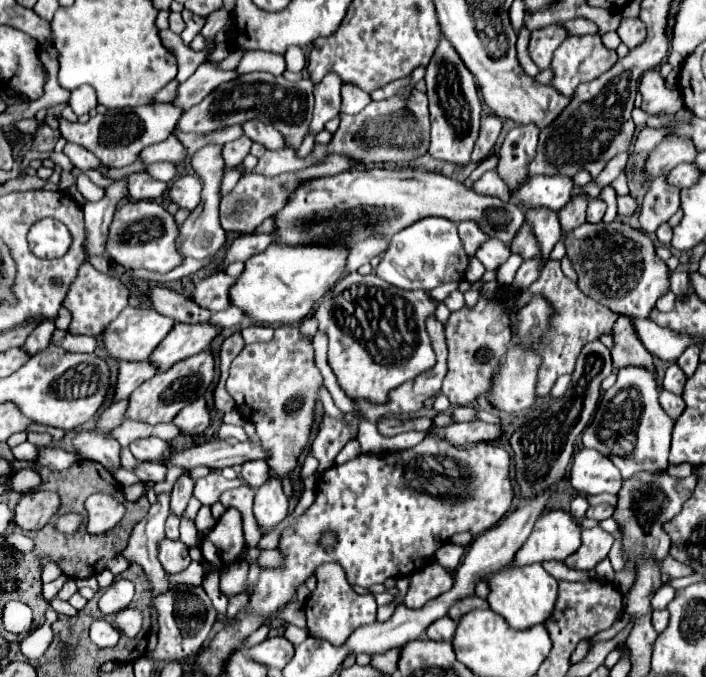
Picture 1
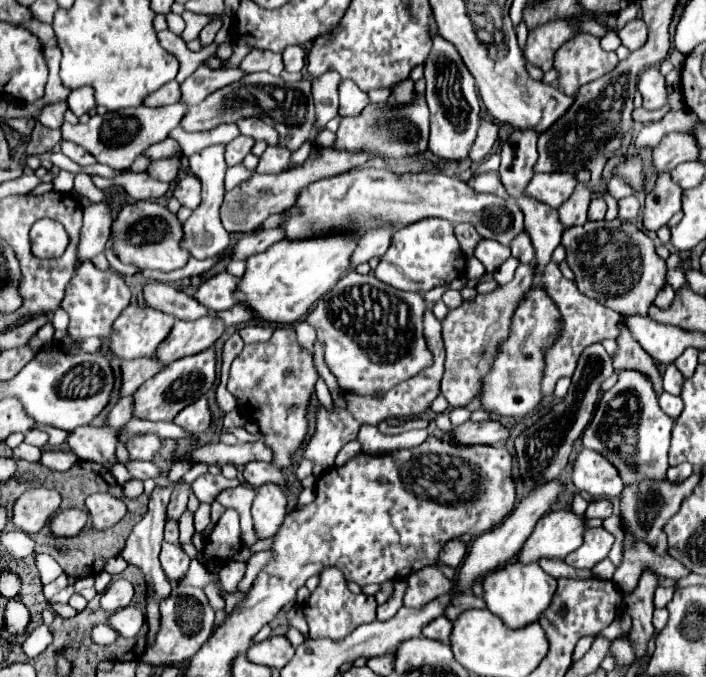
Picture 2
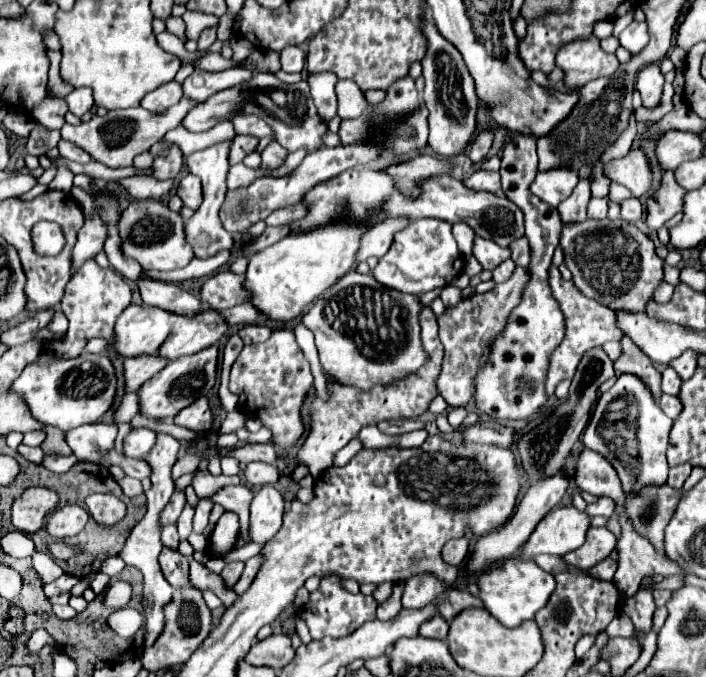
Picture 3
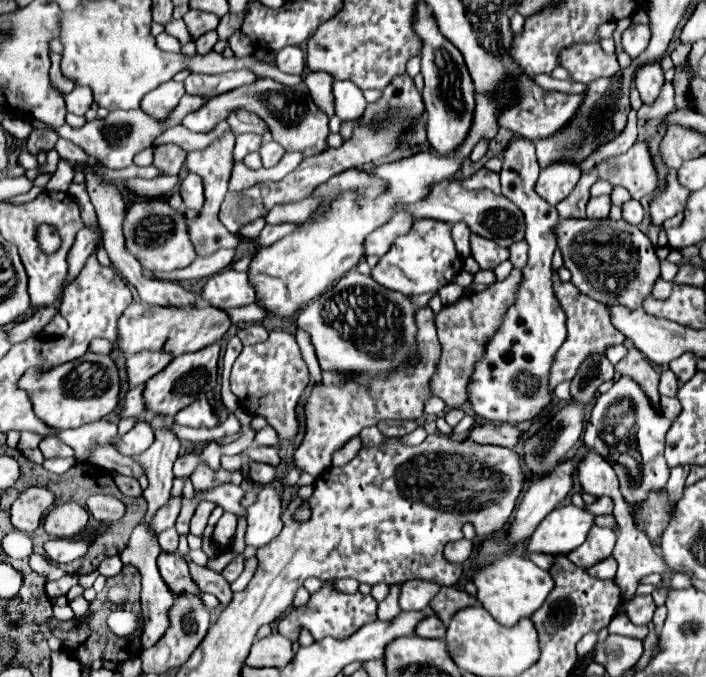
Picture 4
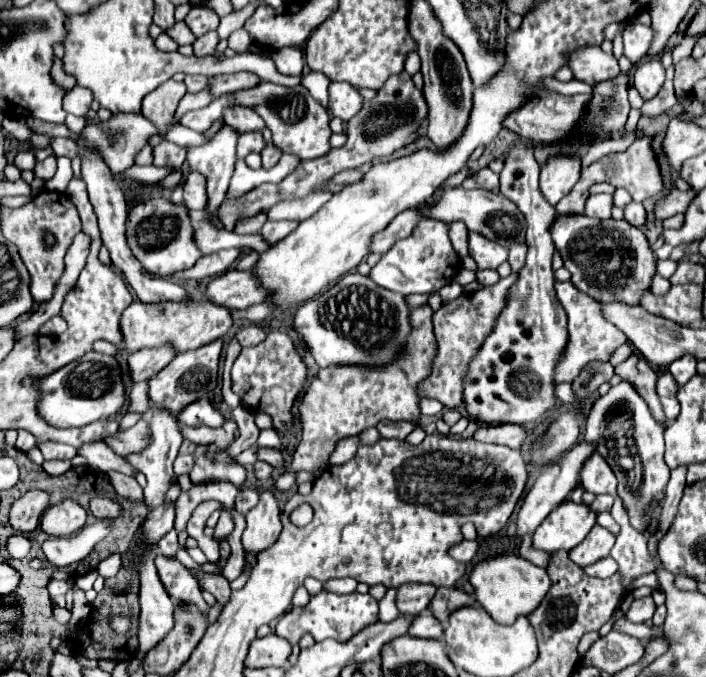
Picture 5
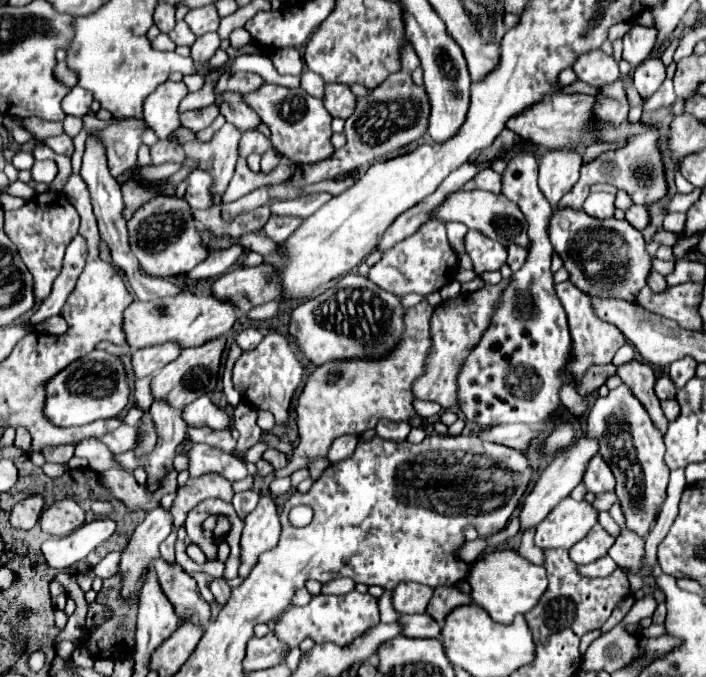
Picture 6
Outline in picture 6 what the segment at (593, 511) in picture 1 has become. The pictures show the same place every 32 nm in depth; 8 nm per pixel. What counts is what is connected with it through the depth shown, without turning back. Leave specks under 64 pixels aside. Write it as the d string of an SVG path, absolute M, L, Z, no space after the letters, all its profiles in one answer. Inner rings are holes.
M604 492L600 496L596 496L596 500L592 502L592 506L602 512L602 510L610 510L610 506L616 502L616 494L614 492Z

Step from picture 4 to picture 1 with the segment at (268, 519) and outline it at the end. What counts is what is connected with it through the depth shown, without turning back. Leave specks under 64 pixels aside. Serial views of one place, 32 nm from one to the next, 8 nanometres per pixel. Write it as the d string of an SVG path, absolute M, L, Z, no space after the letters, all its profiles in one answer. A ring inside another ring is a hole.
M280 326L266 344L248 344L232 360L230 376L226 380L228 394L236 400L238 412L256 426L256 436L268 452L268 480L256 490L254 516L260 528L270 532L288 514L288 498L282 490L282 480L298 466L298 456L310 444L316 404L324 378L314 360L312 338L304 336L298 326Z

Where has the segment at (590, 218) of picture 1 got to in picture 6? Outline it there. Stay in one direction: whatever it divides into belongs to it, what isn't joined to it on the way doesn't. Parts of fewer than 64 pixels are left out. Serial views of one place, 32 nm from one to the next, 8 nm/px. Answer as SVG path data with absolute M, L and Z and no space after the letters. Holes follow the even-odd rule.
M590 194L584 202L584 212L594 218L610 218L614 214L614 194Z

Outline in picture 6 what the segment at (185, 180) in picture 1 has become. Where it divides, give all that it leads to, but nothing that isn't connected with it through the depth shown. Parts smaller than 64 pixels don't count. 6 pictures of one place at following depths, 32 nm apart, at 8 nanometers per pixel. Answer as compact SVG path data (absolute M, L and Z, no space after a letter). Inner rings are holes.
M192 170L188 176L188 188L184 198L188 200L188 204L196 210L196 208L210 208L212 206L212 194L210 194L210 184L212 178L206 172L200 170Z

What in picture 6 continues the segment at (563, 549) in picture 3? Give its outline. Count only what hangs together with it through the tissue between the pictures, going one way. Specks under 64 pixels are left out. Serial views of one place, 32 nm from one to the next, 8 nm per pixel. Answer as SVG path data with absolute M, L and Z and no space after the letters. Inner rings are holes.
M570 496L562 500L544 522L536 526L534 544L542 550L570 550L598 522L598 512L586 500L576 502Z

